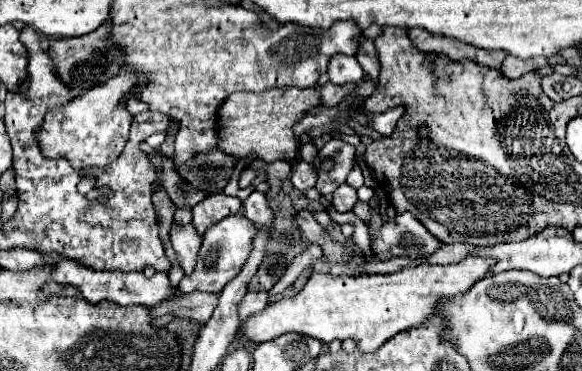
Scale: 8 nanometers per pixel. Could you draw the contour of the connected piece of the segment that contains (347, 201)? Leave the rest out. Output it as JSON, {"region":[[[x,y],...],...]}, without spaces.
{"region":[[[347,183],[339,185],[337,191],[333,193],[333,207],[339,211],[339,213],[347,213],[355,207],[357,203],[357,191],[353,187],[349,187]]]}

